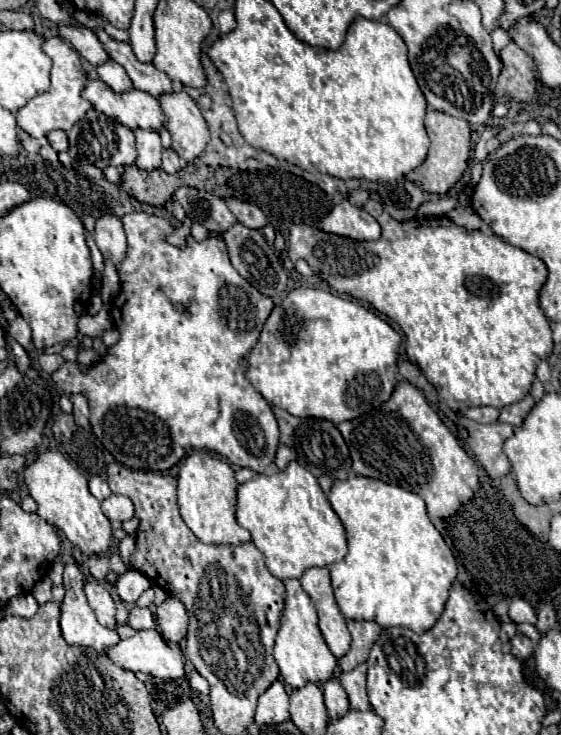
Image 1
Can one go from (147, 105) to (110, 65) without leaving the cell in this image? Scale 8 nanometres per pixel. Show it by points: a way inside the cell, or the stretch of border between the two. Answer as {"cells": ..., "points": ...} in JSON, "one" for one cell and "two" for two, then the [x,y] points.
{"cells":"two","points":[[94,68],[98,77],[108,87],[119,92],[133,88]]}

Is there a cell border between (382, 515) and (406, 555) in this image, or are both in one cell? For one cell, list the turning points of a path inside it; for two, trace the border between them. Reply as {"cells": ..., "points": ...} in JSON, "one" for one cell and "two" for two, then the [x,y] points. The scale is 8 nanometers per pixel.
{"cells":"one","points":[[395,525]]}

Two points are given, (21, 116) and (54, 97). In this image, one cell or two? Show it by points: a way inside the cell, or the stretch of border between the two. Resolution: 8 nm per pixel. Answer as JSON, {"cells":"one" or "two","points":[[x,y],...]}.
{"cells":"one","points":[[38,109]]}

